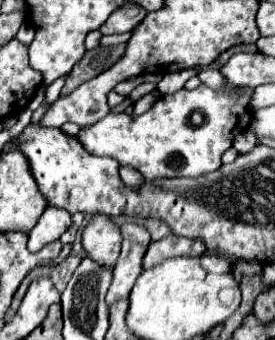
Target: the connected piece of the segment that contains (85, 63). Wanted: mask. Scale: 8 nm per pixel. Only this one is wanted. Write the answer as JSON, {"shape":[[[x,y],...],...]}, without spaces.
{"shape":[[[122,43],[116,47],[98,47],[98,49],[86,51],[86,55],[80,59],[80,63],[76,63],[76,67],[68,73],[66,83],[62,87],[62,95],[68,95],[84,81],[88,81],[88,79],[100,75],[102,71],[106,71],[108,67],[112,67],[124,55],[124,49],[126,49],[126,45]]]}

